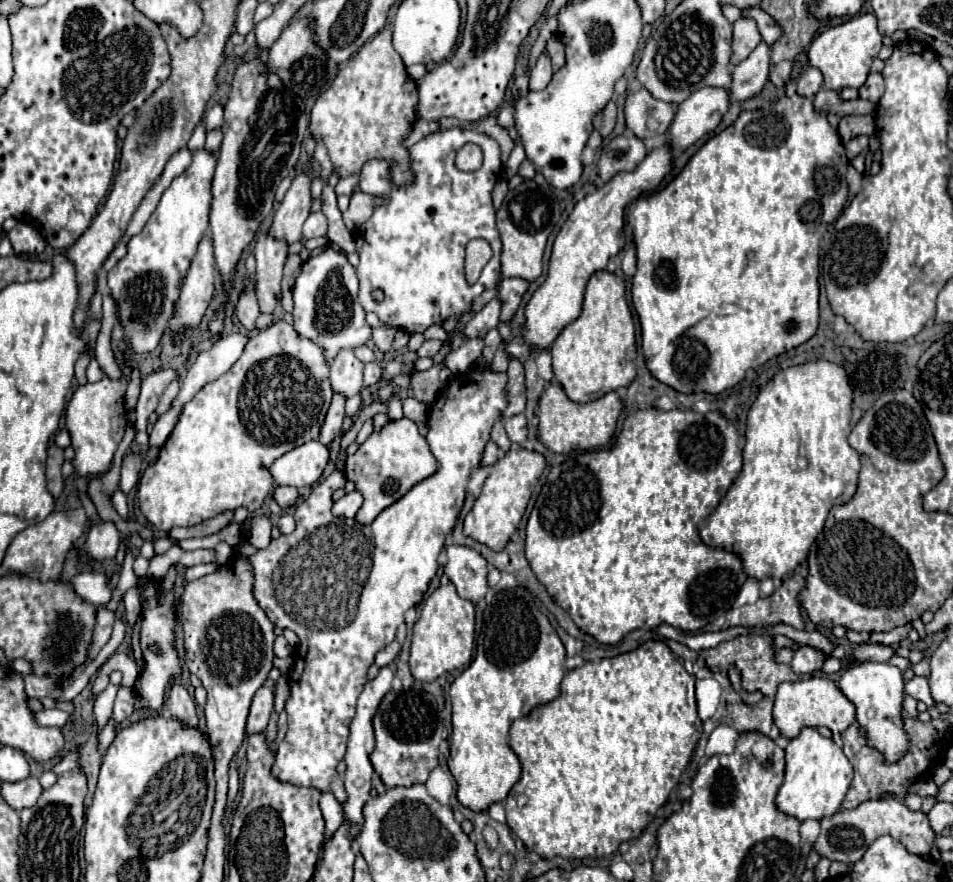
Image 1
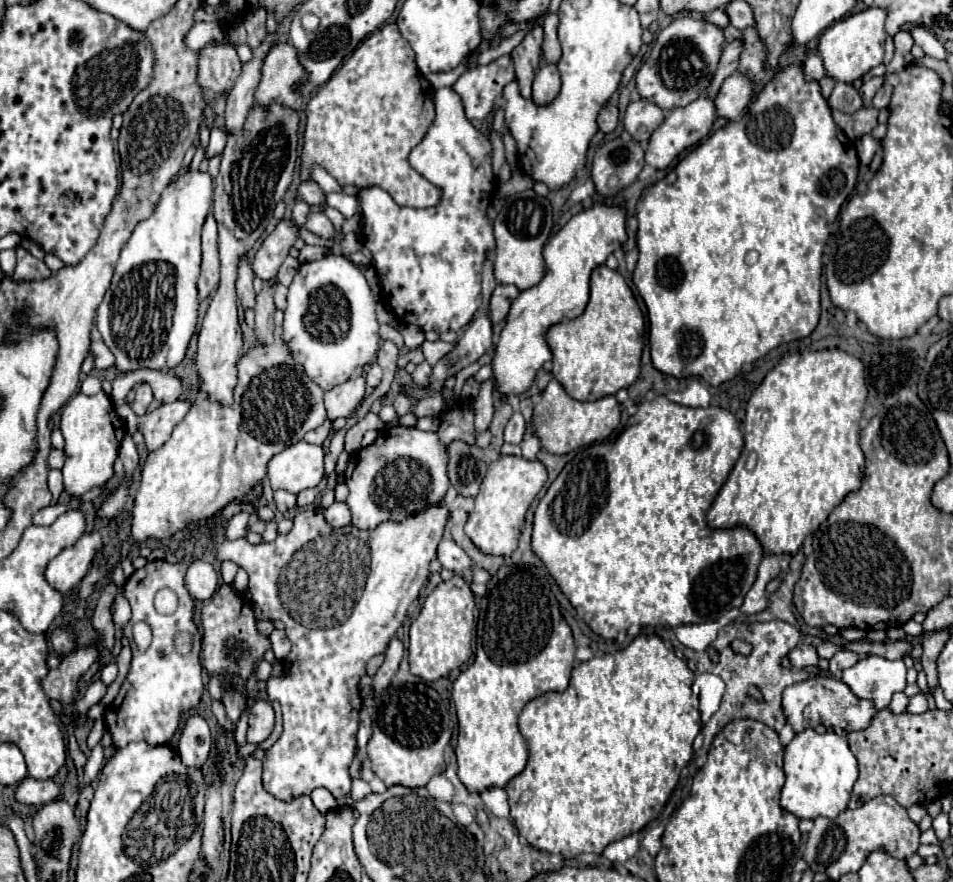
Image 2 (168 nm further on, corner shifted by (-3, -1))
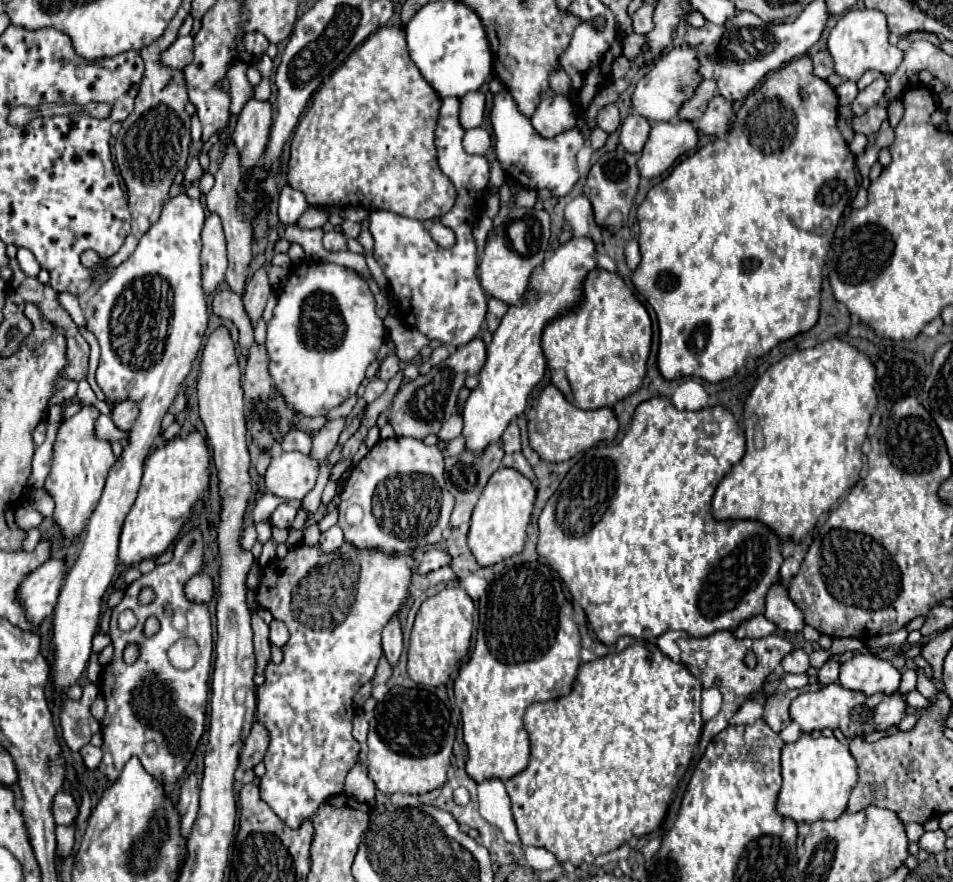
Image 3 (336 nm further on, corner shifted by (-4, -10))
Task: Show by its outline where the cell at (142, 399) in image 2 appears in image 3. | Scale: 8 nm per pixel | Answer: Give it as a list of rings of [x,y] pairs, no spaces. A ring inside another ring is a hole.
[[[133,400],[117,402],[115,408],[113,408],[113,414],[111,414],[115,426],[119,426],[121,430],[131,430],[135,420],[137,420],[137,416],[139,416],[139,406]]]

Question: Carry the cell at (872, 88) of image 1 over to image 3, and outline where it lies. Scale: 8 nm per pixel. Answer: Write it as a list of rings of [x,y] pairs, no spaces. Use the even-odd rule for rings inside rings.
[[[881,76],[881,78],[877,78],[871,86],[867,86],[865,90],[861,90],[859,96],[855,98],[855,102],[851,104],[853,114],[855,114],[855,116],[861,116],[861,114],[865,114],[871,106],[879,104],[879,100],[881,100],[883,94],[885,94],[885,88],[887,88],[887,82],[885,82],[885,78]]]

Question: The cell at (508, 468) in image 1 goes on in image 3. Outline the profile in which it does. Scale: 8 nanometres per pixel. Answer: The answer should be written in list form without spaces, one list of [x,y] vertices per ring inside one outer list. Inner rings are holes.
[[[499,468],[481,492],[467,534],[467,545],[479,566],[493,566],[523,550],[527,526],[535,504],[535,486],[529,478],[513,468]]]

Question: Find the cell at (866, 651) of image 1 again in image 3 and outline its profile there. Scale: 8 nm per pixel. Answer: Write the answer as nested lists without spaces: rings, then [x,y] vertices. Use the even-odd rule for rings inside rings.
[[[827,660],[821,670],[819,670],[819,682],[821,684],[835,684],[839,680],[839,670],[841,670],[841,664],[835,662],[835,660]]]

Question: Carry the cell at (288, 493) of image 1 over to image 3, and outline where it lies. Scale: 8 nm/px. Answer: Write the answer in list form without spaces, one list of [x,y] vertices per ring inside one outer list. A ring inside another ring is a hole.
[[[283,502],[283,504],[279,504],[279,506],[275,508],[275,512],[273,512],[273,516],[271,516],[271,522],[273,522],[275,526],[279,526],[279,528],[287,528],[287,526],[293,524],[295,516],[297,516],[295,506]]]

